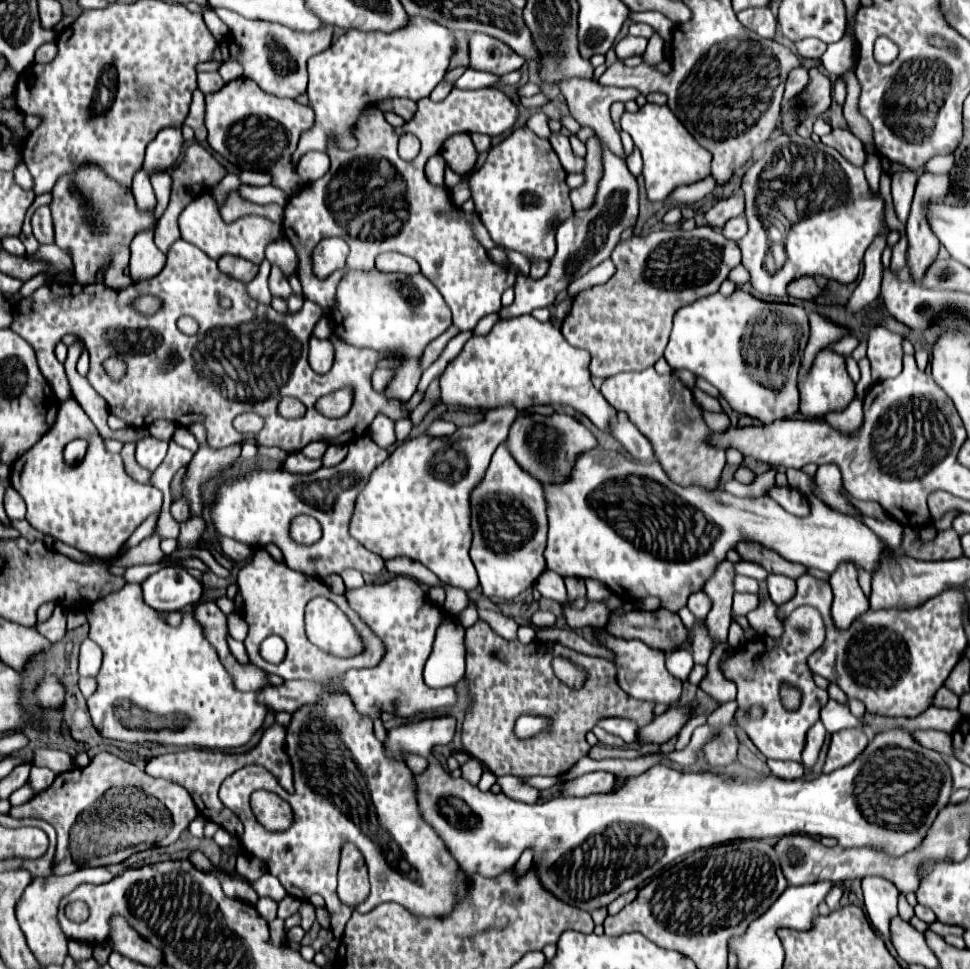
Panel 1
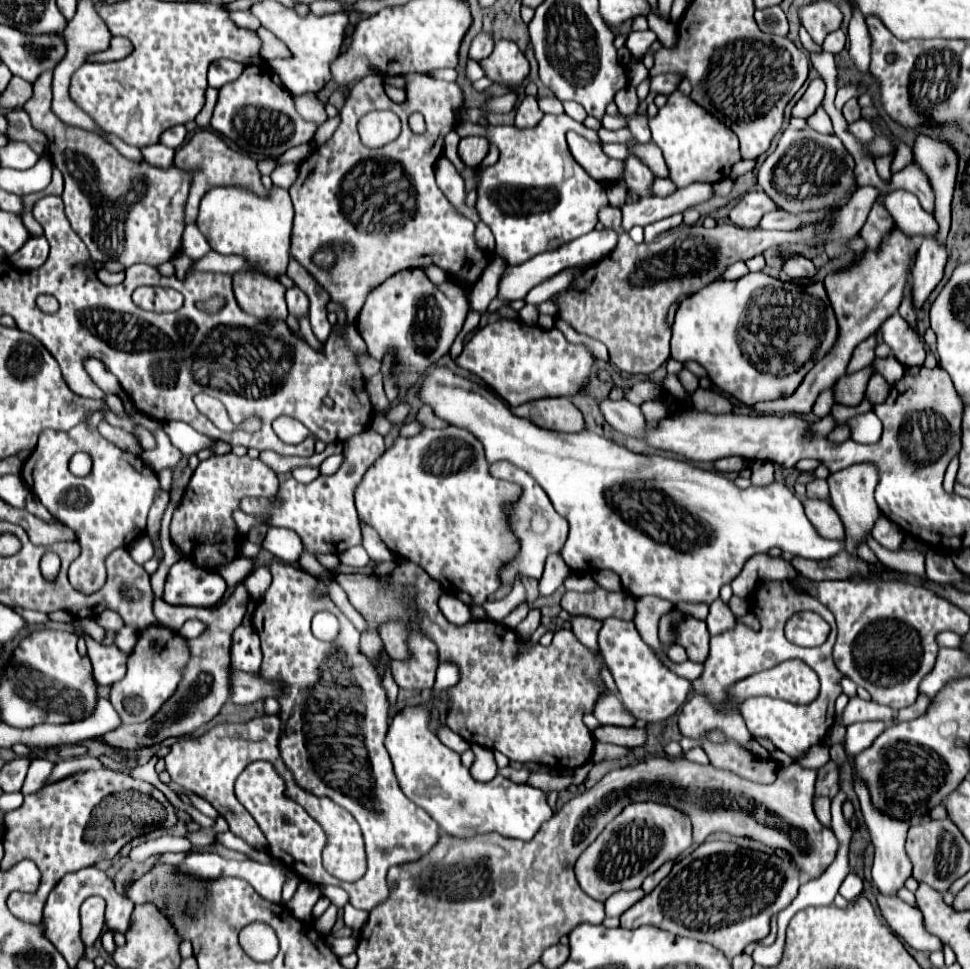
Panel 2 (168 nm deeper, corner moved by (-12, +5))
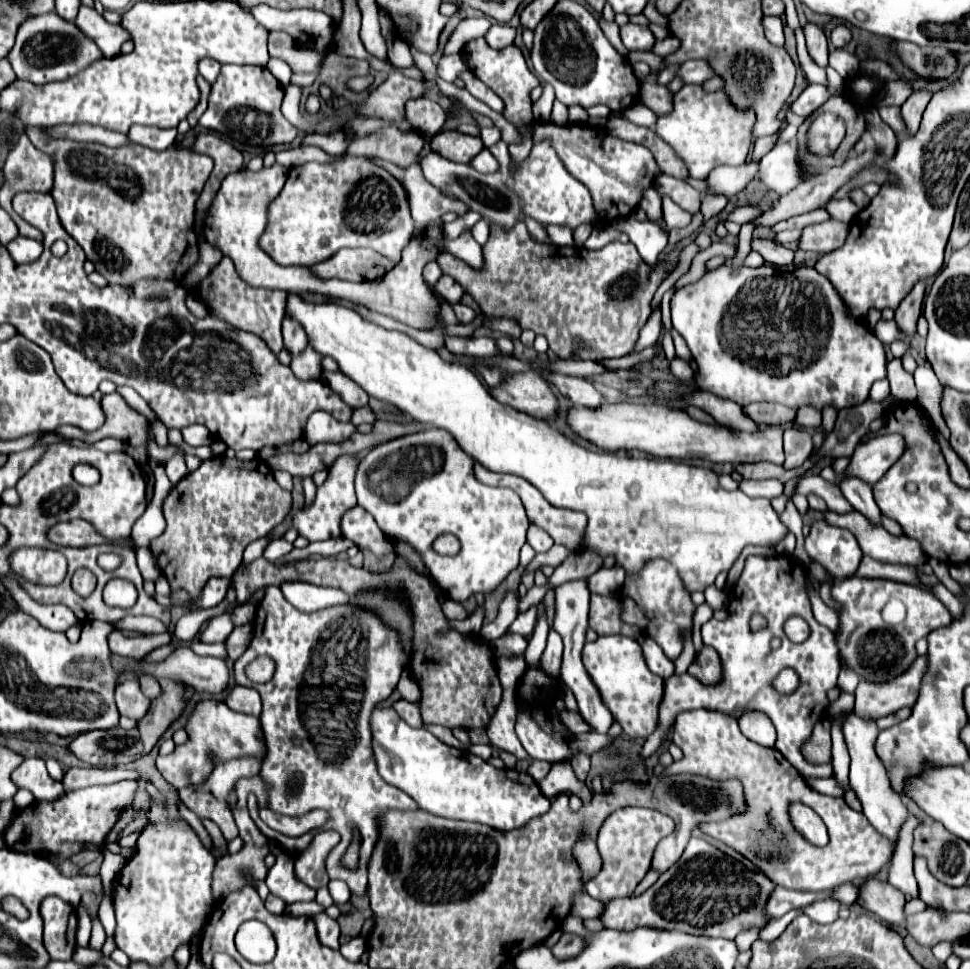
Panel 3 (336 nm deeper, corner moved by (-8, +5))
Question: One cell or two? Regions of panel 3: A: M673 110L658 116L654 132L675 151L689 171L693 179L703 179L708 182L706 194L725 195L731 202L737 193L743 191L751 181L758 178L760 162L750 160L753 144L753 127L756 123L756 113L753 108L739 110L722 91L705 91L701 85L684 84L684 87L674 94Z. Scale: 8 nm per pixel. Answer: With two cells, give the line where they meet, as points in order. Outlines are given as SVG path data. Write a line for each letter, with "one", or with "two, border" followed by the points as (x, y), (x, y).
A: two, border (749, 160), (740, 165), (717, 165), (706, 178)

